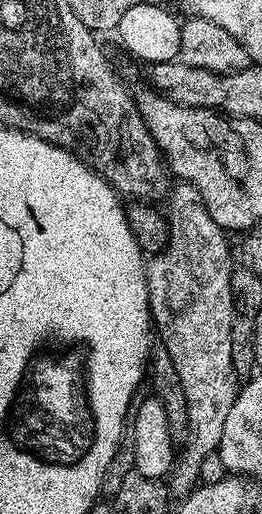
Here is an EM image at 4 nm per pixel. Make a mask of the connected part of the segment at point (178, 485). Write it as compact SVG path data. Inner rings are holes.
M178 181L172 187L172 194L167 209L169 242L161 253L148 259L145 275L152 325L156 333L157 330L161 333L160 341L165 343L186 393L190 435L167 475L170 495L186 496L198 485L203 460L218 453L223 423L237 399L239 379L231 358L235 313L231 276L235 259L229 255L226 231L215 224L192 182Z

